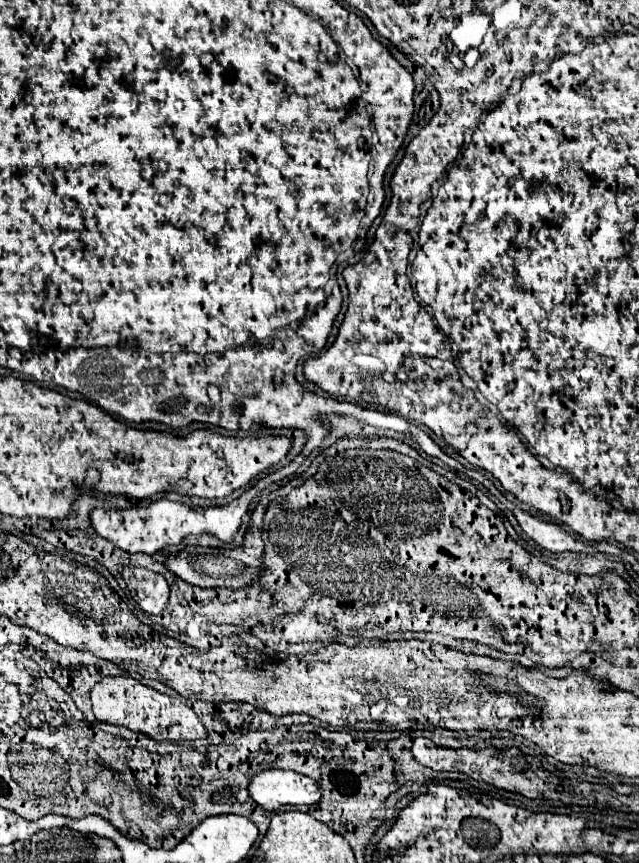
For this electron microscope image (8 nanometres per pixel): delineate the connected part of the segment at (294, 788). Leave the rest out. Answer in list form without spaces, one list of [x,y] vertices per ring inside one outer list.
[[[269,769],[255,775],[249,783],[249,795],[267,811],[283,805],[313,805],[323,797],[319,783],[307,775],[285,769]]]

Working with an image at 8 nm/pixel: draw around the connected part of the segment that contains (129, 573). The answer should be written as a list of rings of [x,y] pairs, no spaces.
[[[125,567],[121,577],[127,583],[131,597],[145,613],[159,615],[165,609],[169,601],[169,585],[163,575],[141,567]]]

